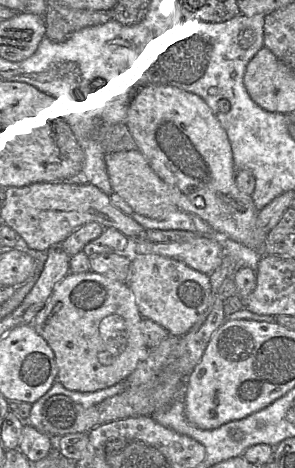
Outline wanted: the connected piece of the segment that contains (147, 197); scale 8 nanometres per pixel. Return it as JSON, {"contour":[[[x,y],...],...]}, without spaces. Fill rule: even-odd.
{"contour":[[[138,149],[108,152],[105,154],[104,160],[113,192],[121,196],[135,213],[156,220],[164,220],[179,210],[172,199],[172,193],[167,183],[153,171]]]}

